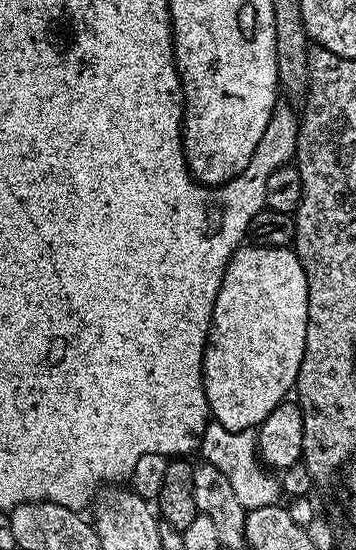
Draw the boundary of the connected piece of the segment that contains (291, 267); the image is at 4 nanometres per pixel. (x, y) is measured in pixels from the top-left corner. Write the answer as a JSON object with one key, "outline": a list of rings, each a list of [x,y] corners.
{"outline":[[[245,244],[233,253],[215,300],[201,365],[200,379],[205,386],[212,421],[229,430],[252,430],[260,427],[274,408],[290,397],[297,384],[299,364],[303,364],[308,303],[307,276],[292,249]]]}

